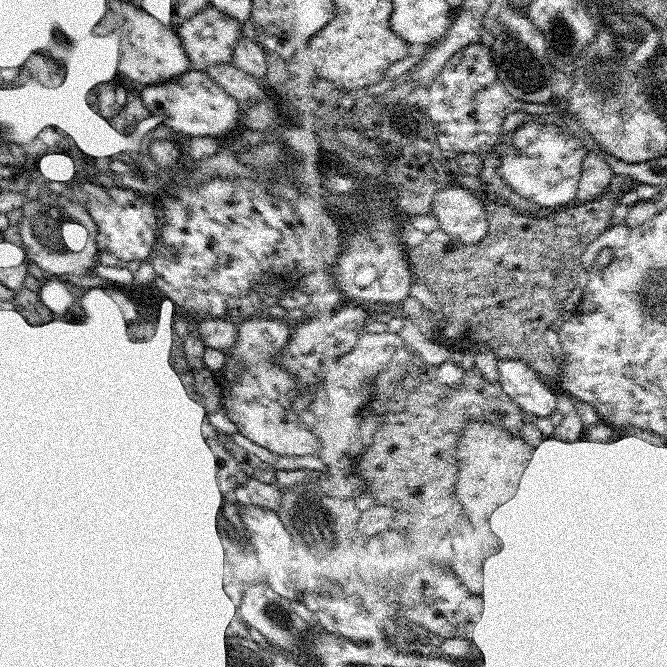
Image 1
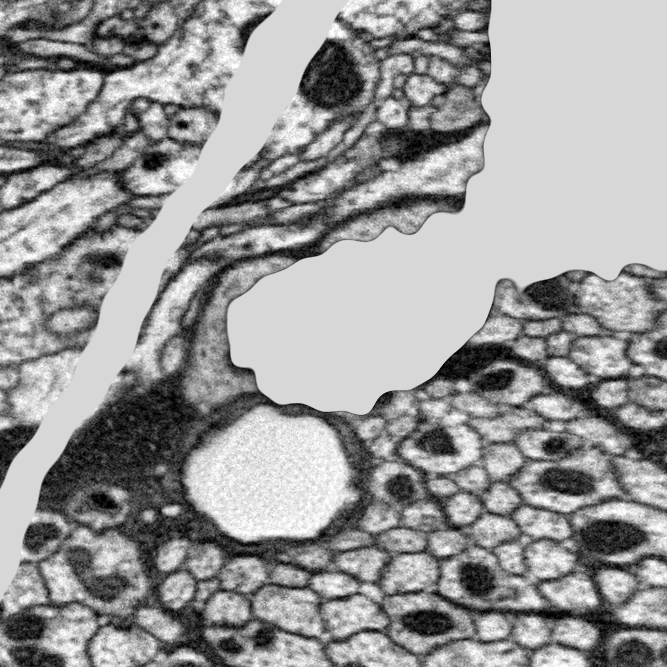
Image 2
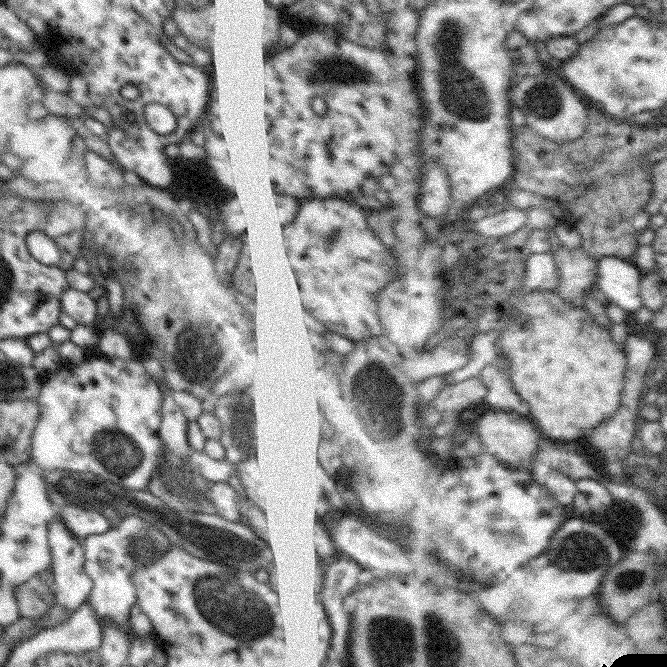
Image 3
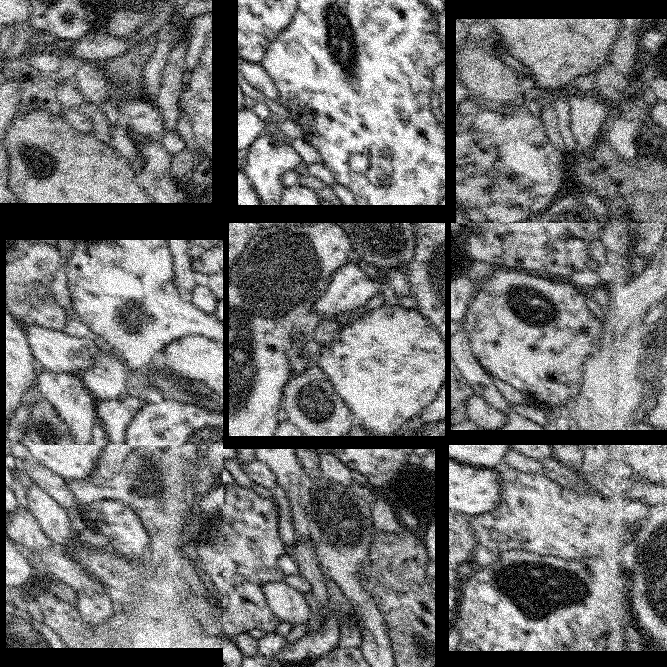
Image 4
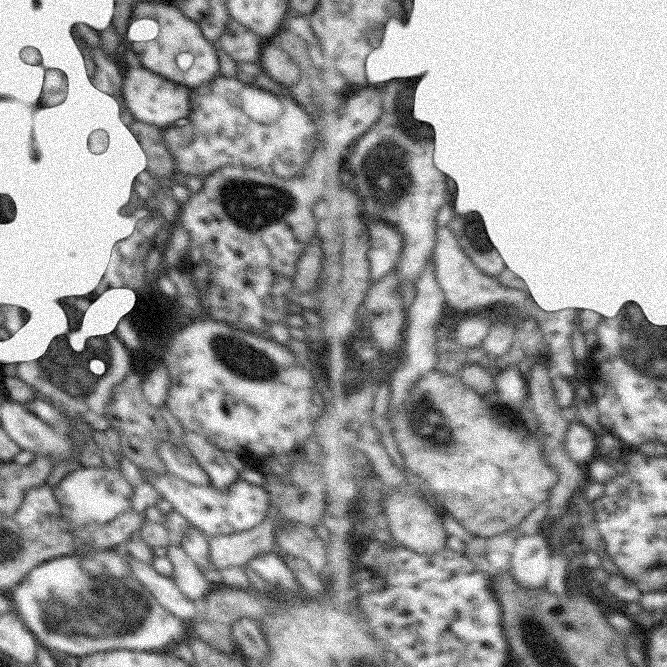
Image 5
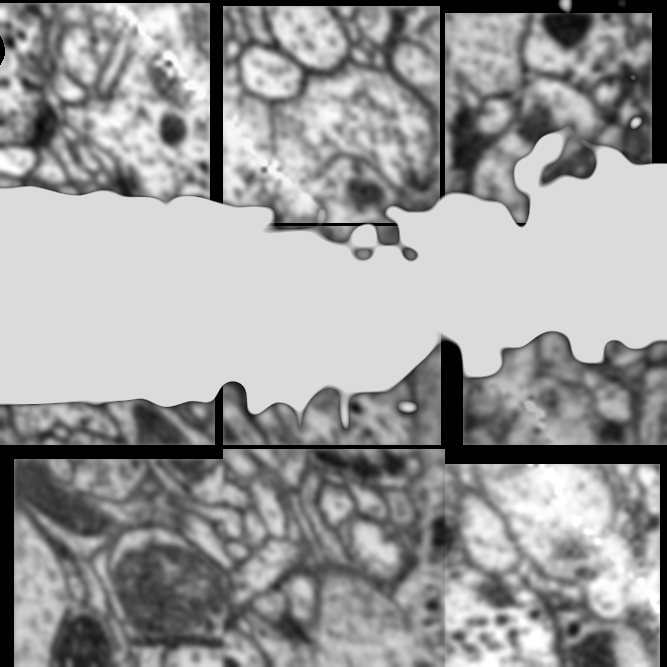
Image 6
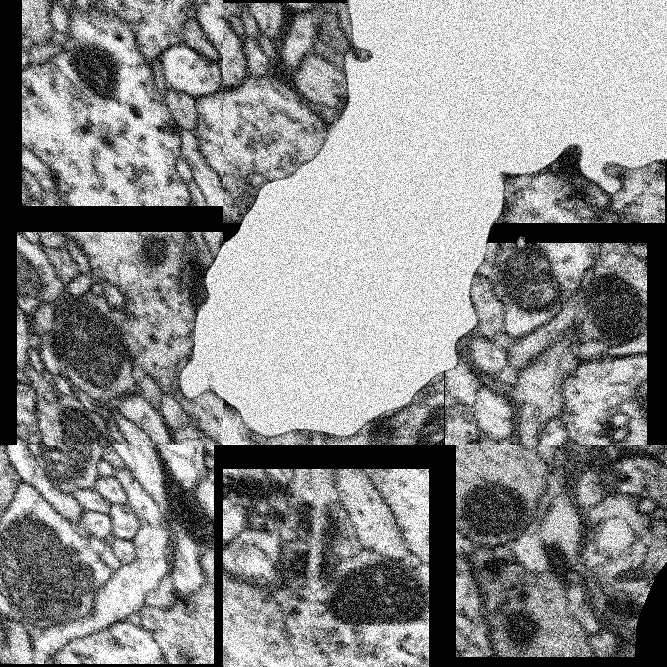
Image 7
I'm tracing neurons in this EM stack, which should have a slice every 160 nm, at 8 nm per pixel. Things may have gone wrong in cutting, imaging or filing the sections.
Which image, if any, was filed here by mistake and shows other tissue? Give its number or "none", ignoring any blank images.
2

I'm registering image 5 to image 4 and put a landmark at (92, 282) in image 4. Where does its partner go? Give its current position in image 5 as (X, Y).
(36, 535)

